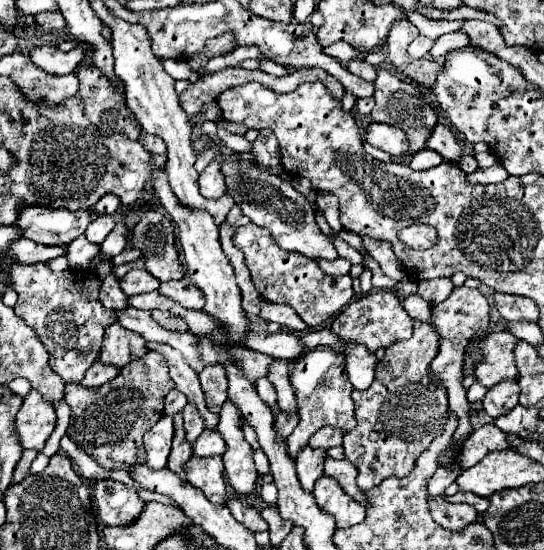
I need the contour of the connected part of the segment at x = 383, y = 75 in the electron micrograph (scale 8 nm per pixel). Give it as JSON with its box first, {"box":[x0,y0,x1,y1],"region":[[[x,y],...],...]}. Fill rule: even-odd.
{"box":[370,66,436,154],"region":[[[378,66],[376,80],[374,80],[374,100],[376,100],[376,106],[370,112],[370,118],[374,122],[384,122],[384,124],[404,130],[406,136],[410,136],[410,154],[426,148],[426,138],[432,132],[432,128],[436,126],[436,114],[424,102],[422,94],[418,92],[418,88],[412,82],[404,82],[398,76],[394,76],[392,72],[388,72],[386,68]]]}

